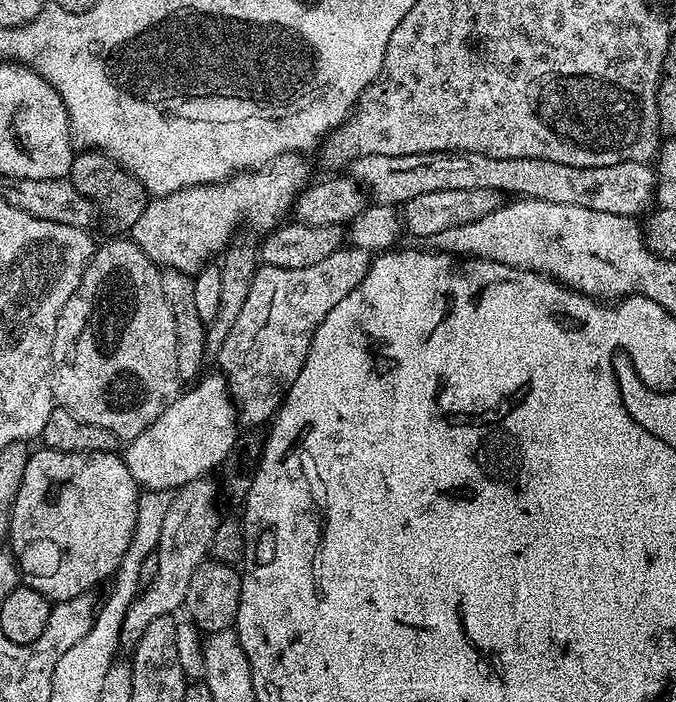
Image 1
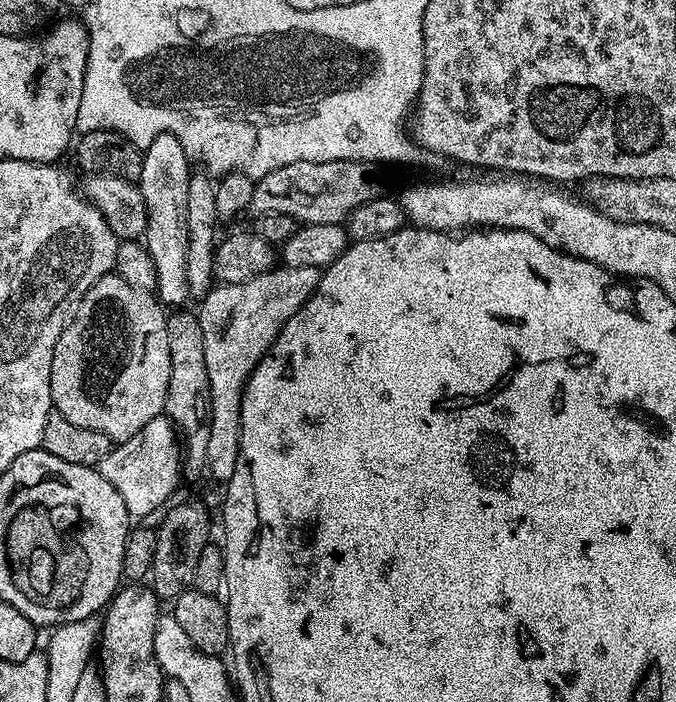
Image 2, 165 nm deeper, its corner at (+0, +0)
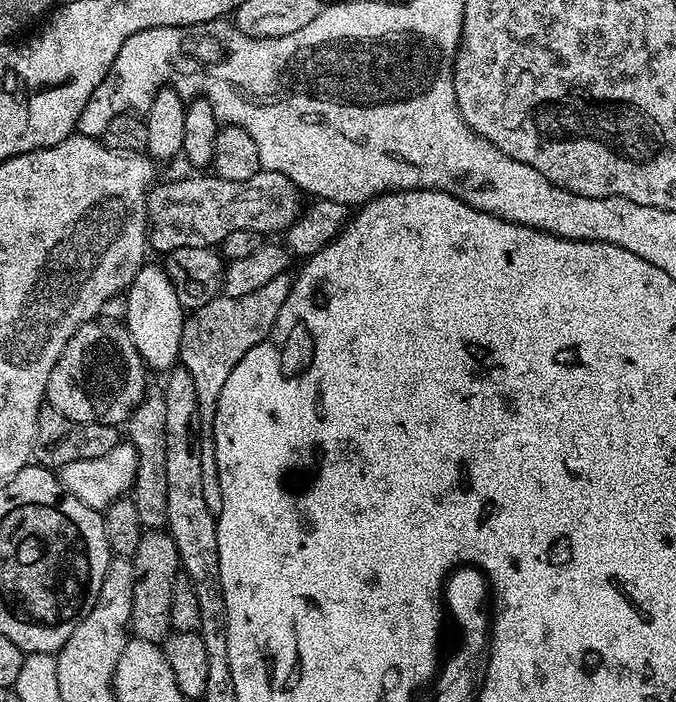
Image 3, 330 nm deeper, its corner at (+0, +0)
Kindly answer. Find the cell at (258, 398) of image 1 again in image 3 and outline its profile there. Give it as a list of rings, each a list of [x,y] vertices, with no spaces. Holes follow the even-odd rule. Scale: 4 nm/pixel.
[[[285,274],[266,282],[266,286],[258,286],[258,290],[250,290],[250,294],[241,296],[221,294],[216,299],[206,302],[206,306],[195,309],[185,319],[179,363],[188,371],[190,378],[194,378],[194,390],[198,393],[202,490],[206,497],[206,506],[210,506],[212,516],[219,516],[222,510],[222,486],[218,482],[213,440],[218,394],[222,394],[222,386],[226,386],[230,370],[234,370],[234,366],[238,366],[238,362],[242,362],[242,358],[246,358],[246,354],[254,350],[254,346],[258,346],[258,342],[262,342],[270,334],[278,318],[278,310],[282,310],[290,294],[292,281],[293,277]]]

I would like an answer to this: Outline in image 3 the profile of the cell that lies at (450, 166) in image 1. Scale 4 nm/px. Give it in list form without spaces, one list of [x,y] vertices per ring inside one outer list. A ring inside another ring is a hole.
[[[261,170],[246,182],[226,182],[215,174],[192,174],[185,180],[172,180],[169,184],[157,183],[148,198],[148,242],[153,253],[167,254],[179,248],[211,248],[219,246],[226,234],[234,230],[254,230],[261,234],[283,233],[300,216],[302,193],[286,174]]]

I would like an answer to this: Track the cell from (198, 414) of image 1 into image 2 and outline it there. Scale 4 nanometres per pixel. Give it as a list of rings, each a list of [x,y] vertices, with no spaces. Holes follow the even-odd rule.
[[[161,414],[146,422],[134,438],[119,441],[98,465],[98,470],[106,482],[118,490],[122,502],[126,502],[129,517],[146,518],[151,512],[160,512],[181,487],[182,481],[182,444],[172,421]]]

